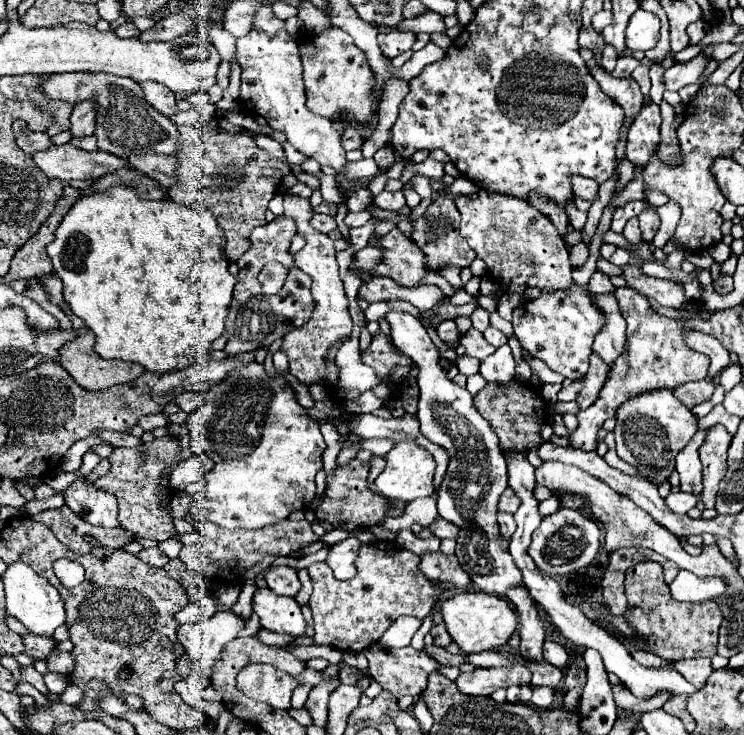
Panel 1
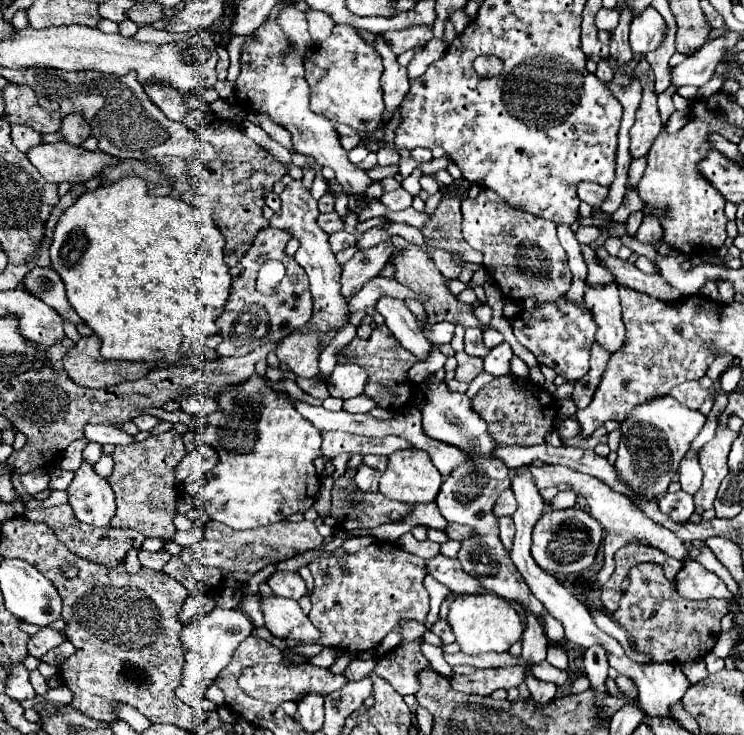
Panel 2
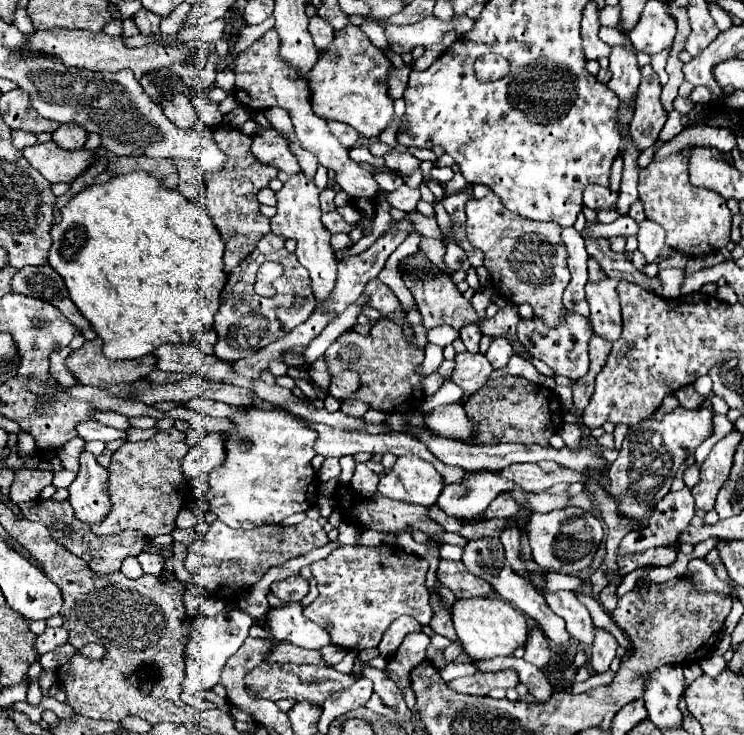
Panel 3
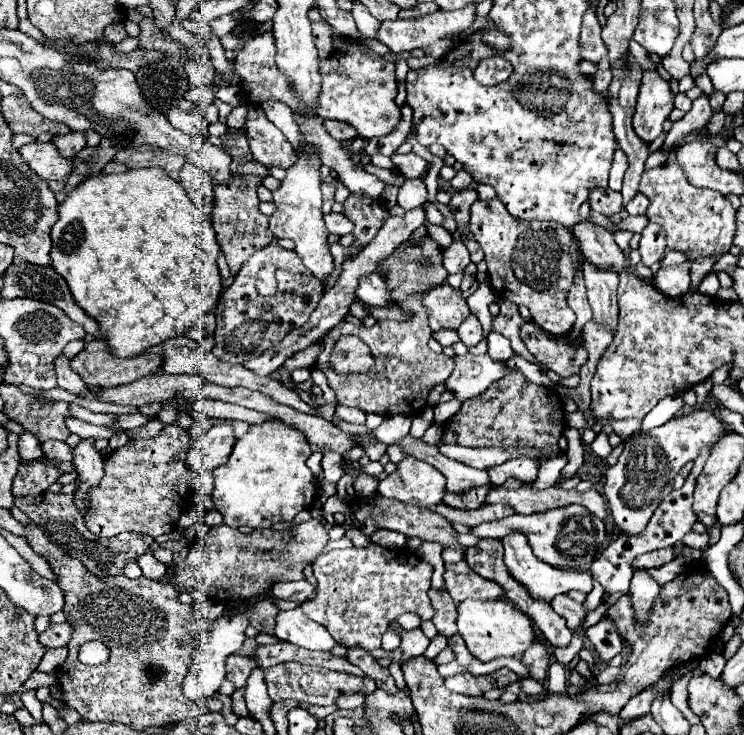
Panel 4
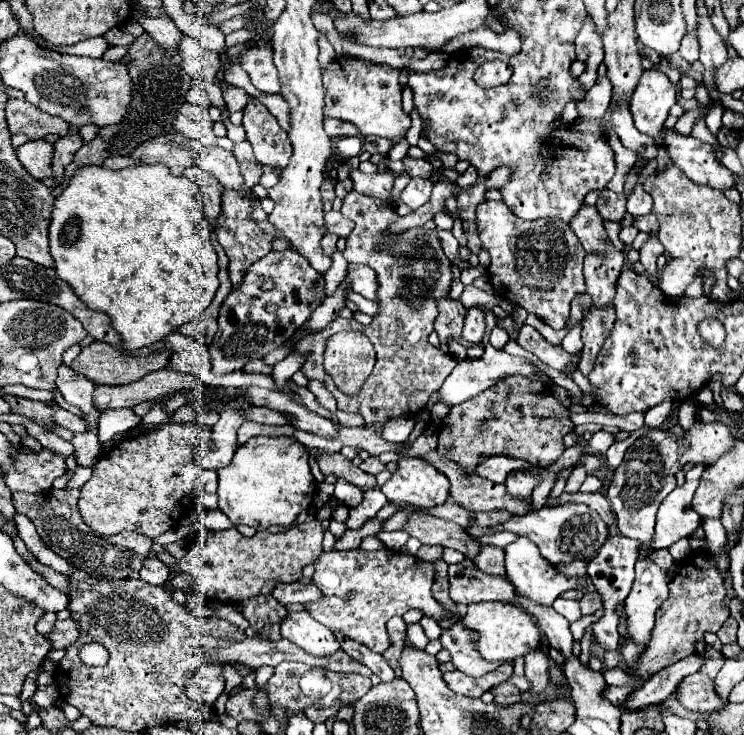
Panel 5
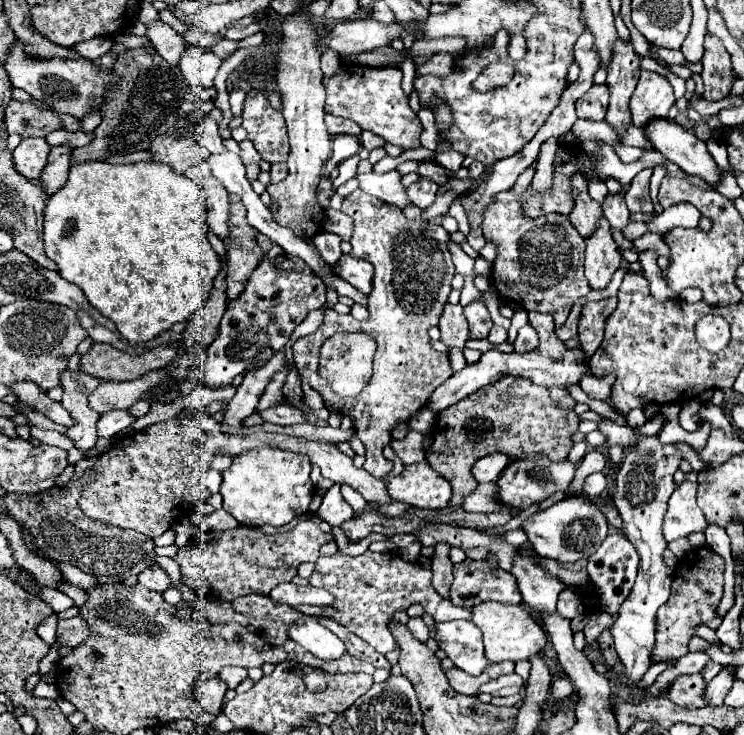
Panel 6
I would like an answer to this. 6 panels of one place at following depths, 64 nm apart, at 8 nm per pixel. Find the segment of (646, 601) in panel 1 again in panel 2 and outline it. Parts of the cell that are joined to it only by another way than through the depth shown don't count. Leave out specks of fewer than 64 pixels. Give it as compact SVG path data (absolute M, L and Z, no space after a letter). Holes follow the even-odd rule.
M638 564L628 572L632 584L624 590L612 620L630 634L634 650L650 656L650 662L684 664L708 652L720 634L720 620L728 614L728 600L686 600L678 594L676 580L664 578L658 564Z

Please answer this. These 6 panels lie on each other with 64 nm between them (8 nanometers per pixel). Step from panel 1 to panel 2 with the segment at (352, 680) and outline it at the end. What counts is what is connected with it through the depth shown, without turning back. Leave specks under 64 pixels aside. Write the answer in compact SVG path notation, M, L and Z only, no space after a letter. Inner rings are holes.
M354 658L352 664L344 670L344 674L346 674L350 680L362 680L362 678L366 678L366 676L374 670L374 666L376 666L376 660L374 660L374 658L372 658L372 660Z

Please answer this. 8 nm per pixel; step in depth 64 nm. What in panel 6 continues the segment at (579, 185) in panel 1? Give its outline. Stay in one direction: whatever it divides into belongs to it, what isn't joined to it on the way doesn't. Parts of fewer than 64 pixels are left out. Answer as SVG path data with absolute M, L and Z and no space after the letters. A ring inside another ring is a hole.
M614 196L612 200L604 200L602 212L604 212L604 216L608 216L608 222L612 224L612 228L622 230L630 224L630 212L628 212L624 200L618 196Z

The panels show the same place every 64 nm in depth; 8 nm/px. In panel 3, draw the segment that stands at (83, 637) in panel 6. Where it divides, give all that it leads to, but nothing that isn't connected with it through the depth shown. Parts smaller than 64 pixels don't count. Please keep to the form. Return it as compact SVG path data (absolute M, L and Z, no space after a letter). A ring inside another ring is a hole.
M60 626L60 628L46 628L46 630L36 638L34 648L36 648L38 654L46 654L46 652L50 652L50 650L66 644L66 640L68 640L68 630L66 630L64 626Z

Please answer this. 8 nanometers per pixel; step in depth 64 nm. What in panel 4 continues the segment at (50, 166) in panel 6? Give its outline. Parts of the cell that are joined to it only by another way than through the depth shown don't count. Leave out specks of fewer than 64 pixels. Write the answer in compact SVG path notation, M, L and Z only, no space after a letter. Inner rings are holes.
M68 132L64 136L54 136L54 144L56 144L60 156L70 160L72 156L76 156L86 146L86 140L84 140L82 132Z

